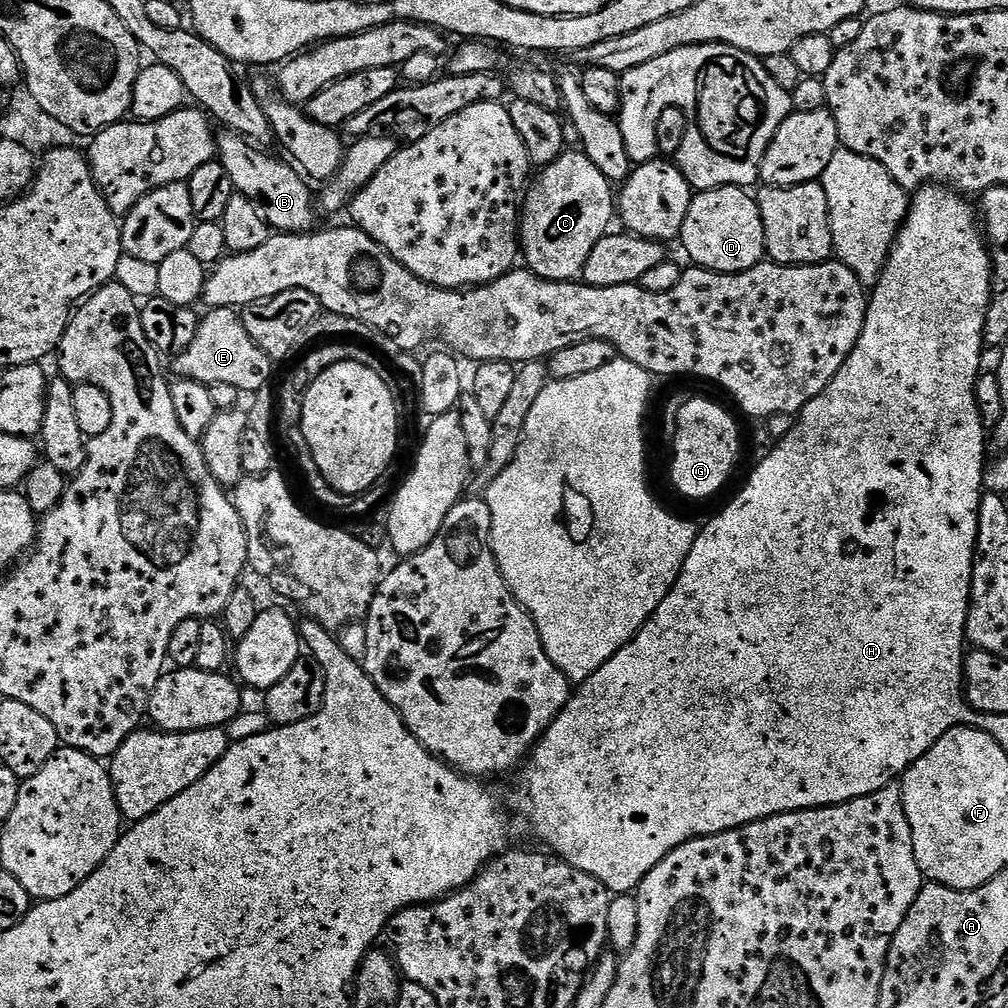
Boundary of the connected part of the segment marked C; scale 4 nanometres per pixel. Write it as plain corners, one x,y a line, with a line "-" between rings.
566,150
553,164
547,165
540,177
531,181
522,201
522,215
518,229
518,244
527,271
541,276
543,280
575,281
583,273
590,250
598,246
603,236
609,235
608,223
614,220
614,188
604,177
602,170
586,158
583,151

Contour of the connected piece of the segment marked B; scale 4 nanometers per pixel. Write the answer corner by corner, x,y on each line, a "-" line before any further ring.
227,130
217,135
216,150
220,163
226,166
226,174
230,174
233,189
250,202
254,202
269,229
277,233
311,232
317,227
318,208
314,203
314,192
308,189
309,181
291,163
283,164
282,161
259,152
264,150

